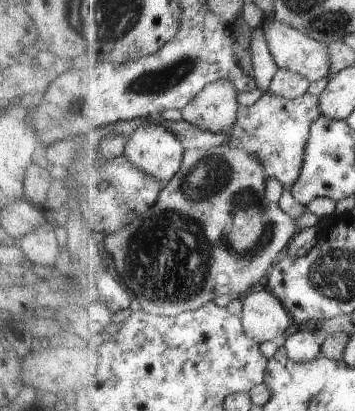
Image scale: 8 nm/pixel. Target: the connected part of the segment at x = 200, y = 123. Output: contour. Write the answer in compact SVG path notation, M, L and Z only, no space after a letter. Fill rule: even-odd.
M230 80L212 82L183 109L183 119L207 132L228 133L235 126L241 109L239 93Z

